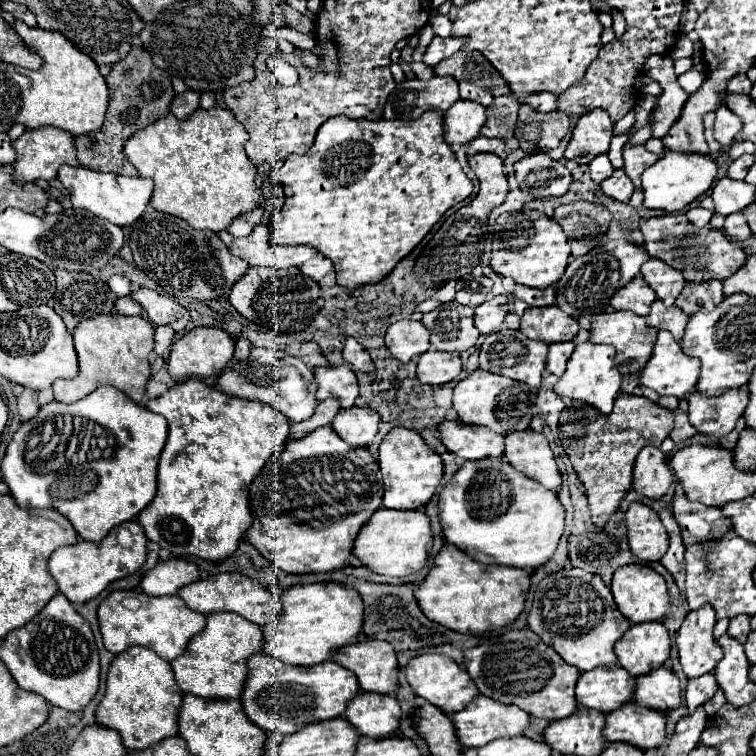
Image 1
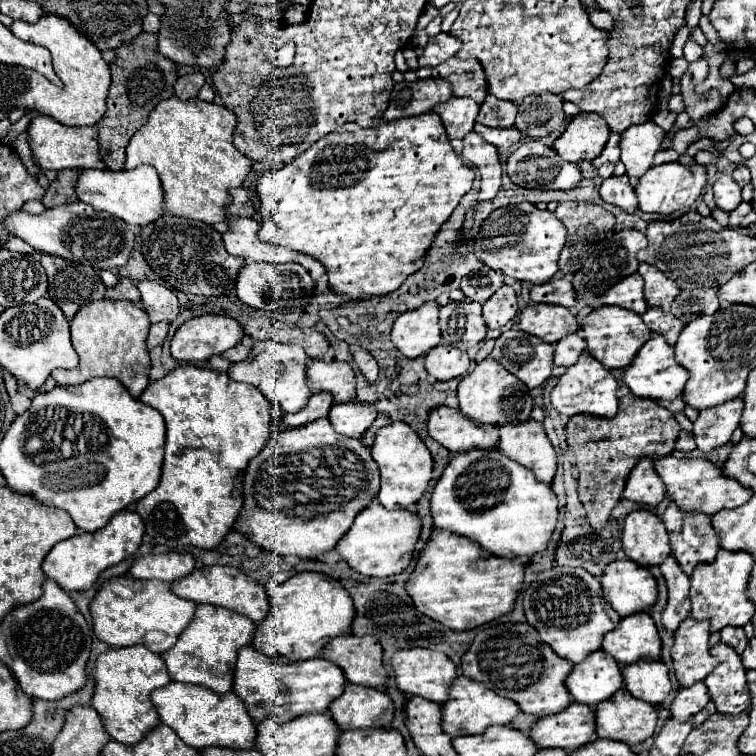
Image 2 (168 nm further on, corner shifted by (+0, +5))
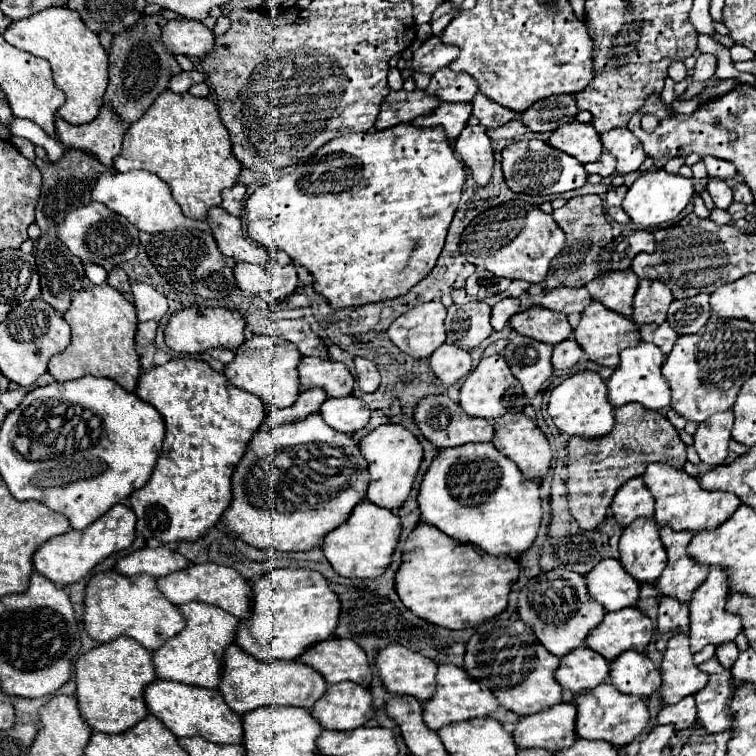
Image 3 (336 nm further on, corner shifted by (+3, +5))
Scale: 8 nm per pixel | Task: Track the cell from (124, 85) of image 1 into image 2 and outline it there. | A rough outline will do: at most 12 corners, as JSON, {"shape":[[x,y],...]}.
{"shape":[[156,33],[116,49],[106,113],[96,123],[106,169],[148,113],[174,95],[176,63]]}

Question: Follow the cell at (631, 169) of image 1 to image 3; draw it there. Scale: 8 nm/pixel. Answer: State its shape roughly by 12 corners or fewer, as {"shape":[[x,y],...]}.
{"shape":[[627,127],[603,133],[603,149],[617,159],[617,173],[637,171],[647,157]]}

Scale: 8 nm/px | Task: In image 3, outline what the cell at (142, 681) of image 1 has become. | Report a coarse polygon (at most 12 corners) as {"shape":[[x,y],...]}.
{"shape":[[119,637],[75,661],[81,717],[123,733],[147,717],[151,651]]}

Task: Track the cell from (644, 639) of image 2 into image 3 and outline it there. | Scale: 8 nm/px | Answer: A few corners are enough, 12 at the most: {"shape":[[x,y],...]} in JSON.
{"shape":[[635,607],[605,613],[585,647],[613,661],[645,651],[653,623]]}

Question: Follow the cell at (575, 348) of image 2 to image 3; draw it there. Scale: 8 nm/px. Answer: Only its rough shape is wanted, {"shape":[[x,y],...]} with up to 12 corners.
{"shape":[[573,339],[555,345],[553,367],[571,369],[583,359],[583,349]]}

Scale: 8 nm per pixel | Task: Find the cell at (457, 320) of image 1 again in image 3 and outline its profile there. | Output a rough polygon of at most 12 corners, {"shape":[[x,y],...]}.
{"shape":[[483,301],[451,305],[447,343],[479,347],[491,333]]}

